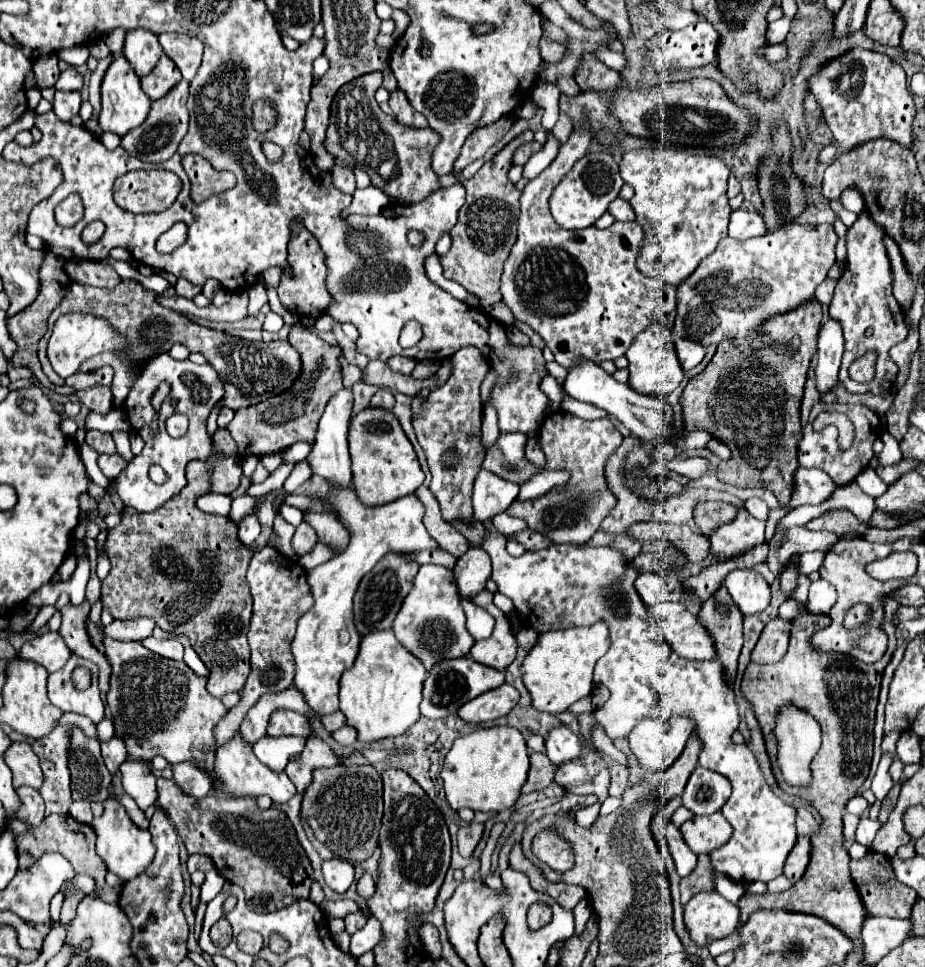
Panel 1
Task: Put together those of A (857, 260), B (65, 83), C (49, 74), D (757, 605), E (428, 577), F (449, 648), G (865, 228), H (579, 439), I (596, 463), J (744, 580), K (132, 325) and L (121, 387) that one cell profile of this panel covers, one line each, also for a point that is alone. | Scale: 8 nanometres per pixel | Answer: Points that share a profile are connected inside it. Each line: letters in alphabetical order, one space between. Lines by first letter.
A G
B
C
D J
E F
H I
K L

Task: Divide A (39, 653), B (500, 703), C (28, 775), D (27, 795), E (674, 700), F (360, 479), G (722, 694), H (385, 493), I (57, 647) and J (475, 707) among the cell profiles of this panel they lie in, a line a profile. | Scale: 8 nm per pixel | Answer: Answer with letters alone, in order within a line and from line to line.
A I
B J
C
D
E G
F H

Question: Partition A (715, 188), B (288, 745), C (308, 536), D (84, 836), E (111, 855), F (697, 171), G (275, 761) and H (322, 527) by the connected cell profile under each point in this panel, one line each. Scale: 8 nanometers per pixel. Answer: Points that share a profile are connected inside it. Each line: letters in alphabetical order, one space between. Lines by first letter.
A F
B G
C
D
E
H

